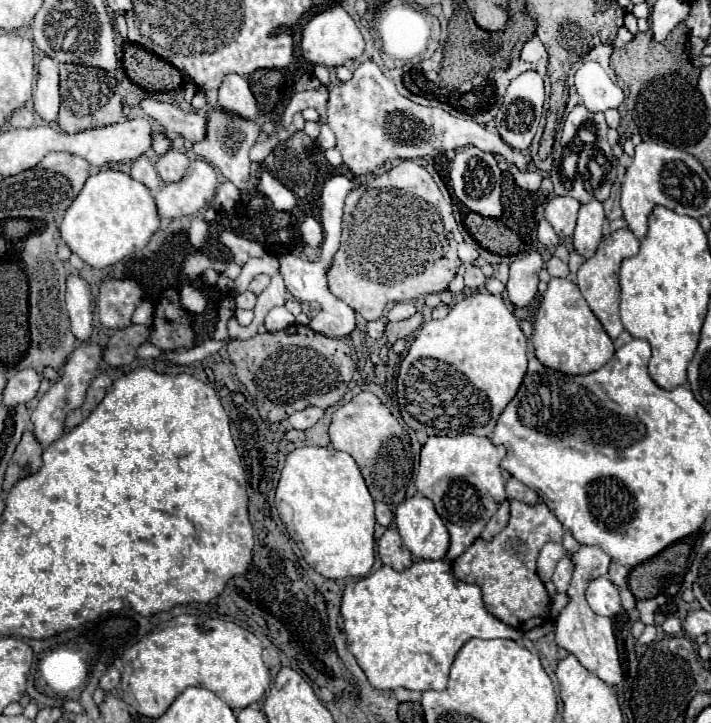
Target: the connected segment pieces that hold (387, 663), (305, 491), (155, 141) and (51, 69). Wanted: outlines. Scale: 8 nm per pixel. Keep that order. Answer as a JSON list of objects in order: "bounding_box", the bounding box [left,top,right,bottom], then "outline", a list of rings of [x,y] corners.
[{"bounding_box":[340,561,522,691],"outline":[[[414,561],[404,571],[394,571],[392,567],[382,565],[378,571],[366,575],[364,579],[346,585],[340,615],[344,619],[344,633],[350,653],[356,657],[372,687],[380,691],[398,687],[412,691],[442,691],[448,683],[450,665],[468,639],[480,637],[516,641],[522,637],[520,631],[490,615],[484,607],[480,587],[458,581],[452,573],[452,565],[446,561]]]},{"bounding_box":[276,447,374,577],"outline":[[[300,447],[288,453],[276,487],[276,506],[304,559],[322,577],[364,577],[372,569],[374,499],[348,453],[332,447]]]},{"bounding_box":[152,133,172,155],"outline":[[[156,133],[156,135],[152,137],[152,149],[154,149],[156,155],[158,155],[158,153],[166,153],[168,147],[172,147],[172,139],[168,139],[166,135]]]},{"bounding_box":[34,57,60,123],"outline":[[[42,57],[38,63],[34,109],[46,123],[54,123],[58,117],[58,105],[60,105],[58,63],[52,57]]]}]

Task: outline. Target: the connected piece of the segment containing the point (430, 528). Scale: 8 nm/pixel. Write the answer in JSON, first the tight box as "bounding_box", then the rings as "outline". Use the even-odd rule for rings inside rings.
{"bounding_box":[396,495,450,559],"outline":[[[414,495],[396,507],[396,529],[404,547],[418,559],[444,559],[450,535],[432,501]]]}

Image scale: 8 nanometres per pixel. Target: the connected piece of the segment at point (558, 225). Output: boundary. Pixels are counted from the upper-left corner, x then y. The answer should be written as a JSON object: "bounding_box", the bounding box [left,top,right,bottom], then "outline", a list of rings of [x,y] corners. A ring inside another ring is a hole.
{"bounding_box":[544,197,580,239],"outline":[[[552,197],[548,201],[544,215],[560,239],[566,239],[574,233],[578,209],[580,209],[580,203],[572,197]]]}

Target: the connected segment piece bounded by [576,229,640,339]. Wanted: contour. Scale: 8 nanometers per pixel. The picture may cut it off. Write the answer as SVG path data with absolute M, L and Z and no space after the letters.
M618 229L610 235L606 235L598 247L598 251L584 261L584 265L578 269L578 289L582 293L582 297L586 299L586 303L590 305L590 309L594 311L594 315L598 317L598 321L604 325L606 333L610 335L610 339L616 339L624 327L620 321L620 313L618 313L618 303L620 303L620 285L618 285L618 273L620 273L620 263L626 257L632 257L638 253L638 245L640 241L634 237L634 233L630 229Z

